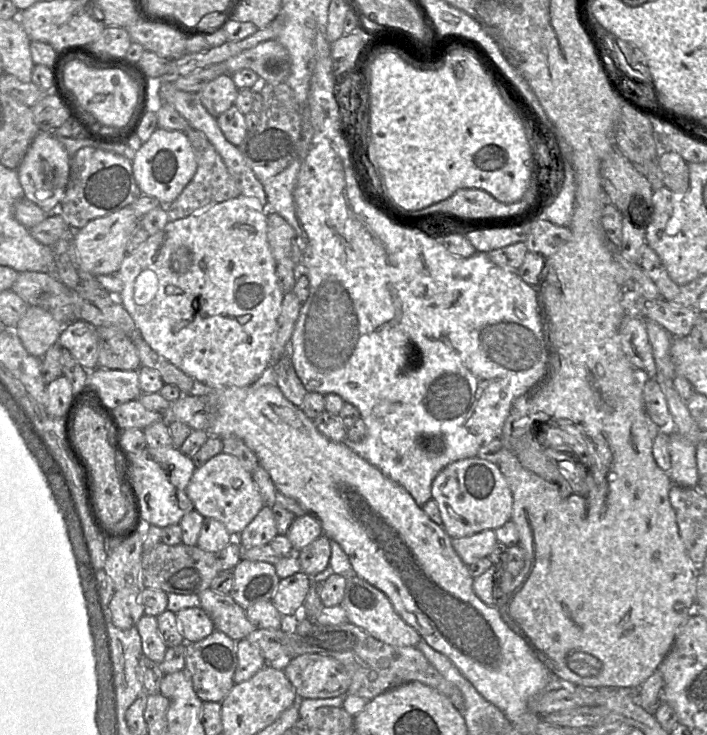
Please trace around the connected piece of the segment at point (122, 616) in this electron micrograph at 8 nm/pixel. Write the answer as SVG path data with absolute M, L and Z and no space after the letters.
M141 589L116 591L110 602L113 624L122 630L135 627L145 614L140 601Z

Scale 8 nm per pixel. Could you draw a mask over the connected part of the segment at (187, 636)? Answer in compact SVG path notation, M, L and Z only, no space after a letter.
M202 608L182 609L176 616L186 643L198 642L215 631L212 619Z

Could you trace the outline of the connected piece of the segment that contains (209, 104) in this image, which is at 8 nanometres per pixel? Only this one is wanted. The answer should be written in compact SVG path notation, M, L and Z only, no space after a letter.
M222 74L196 93L209 114L217 118L234 105L238 91L231 75Z

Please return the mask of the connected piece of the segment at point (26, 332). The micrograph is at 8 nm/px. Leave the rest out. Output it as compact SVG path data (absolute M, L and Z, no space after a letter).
M29 306L24 316L13 328L25 349L35 357L42 357L58 342L64 323L38 306Z

